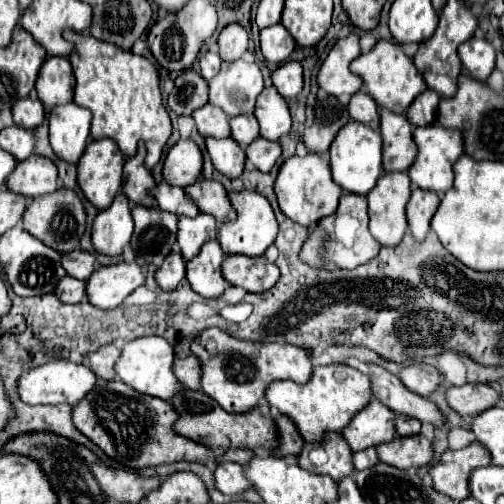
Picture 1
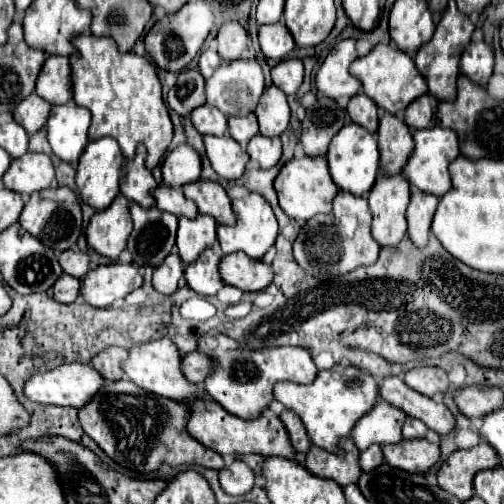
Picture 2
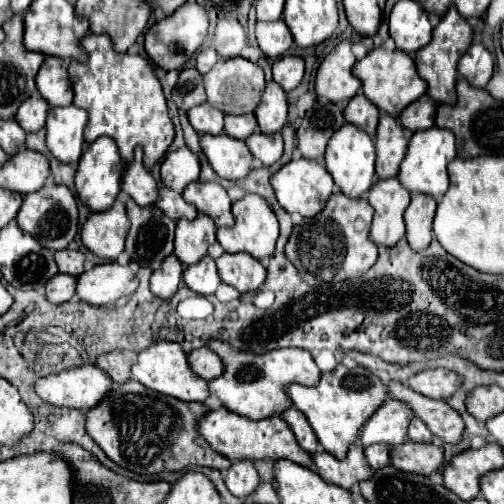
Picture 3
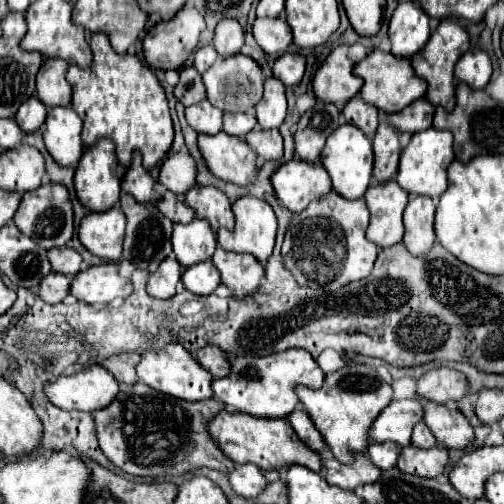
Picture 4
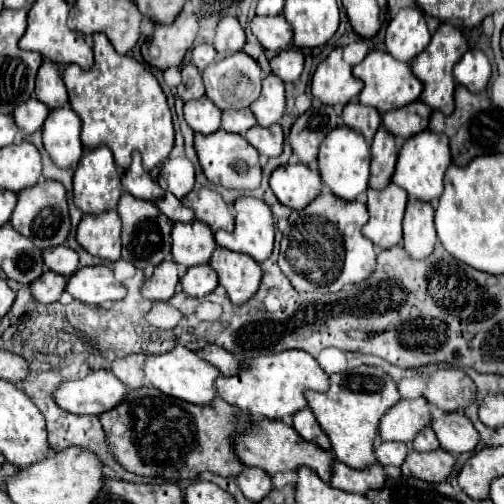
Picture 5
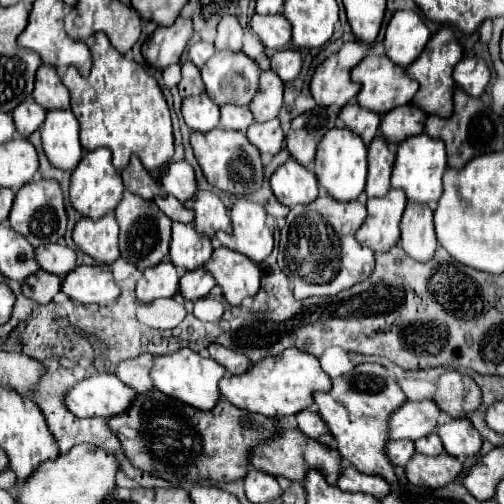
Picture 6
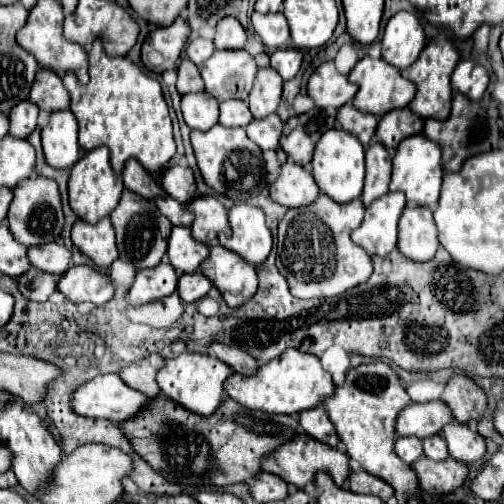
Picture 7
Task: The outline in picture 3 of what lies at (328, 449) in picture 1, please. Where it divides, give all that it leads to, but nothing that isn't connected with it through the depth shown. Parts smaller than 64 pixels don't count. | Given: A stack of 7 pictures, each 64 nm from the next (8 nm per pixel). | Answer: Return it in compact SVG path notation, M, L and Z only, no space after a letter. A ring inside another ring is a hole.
M352 444L348 450L348 456L344 460L336 460L328 452L314 454L312 458L314 458L314 470L328 484L336 484L346 490L350 490L354 484L358 484L362 480L368 480L374 474L366 462L364 448L360 448L360 444Z

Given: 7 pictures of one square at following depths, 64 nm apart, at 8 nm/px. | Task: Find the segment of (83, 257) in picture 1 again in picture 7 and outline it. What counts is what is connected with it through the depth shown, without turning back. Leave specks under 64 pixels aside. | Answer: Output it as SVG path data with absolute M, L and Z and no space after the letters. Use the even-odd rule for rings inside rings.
M46 242L36 248L28 248L30 264L54 276L60 276L64 270L68 270L70 258L72 258L70 250L58 242Z

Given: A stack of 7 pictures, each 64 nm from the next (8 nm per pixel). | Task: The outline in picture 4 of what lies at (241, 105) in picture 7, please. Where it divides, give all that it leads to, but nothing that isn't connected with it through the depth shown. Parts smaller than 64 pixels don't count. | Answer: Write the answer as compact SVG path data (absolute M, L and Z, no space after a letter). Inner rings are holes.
M226 112L224 114L224 132L232 134L232 136L244 138L256 126L258 126L258 120L256 120L254 112L242 112L242 114Z

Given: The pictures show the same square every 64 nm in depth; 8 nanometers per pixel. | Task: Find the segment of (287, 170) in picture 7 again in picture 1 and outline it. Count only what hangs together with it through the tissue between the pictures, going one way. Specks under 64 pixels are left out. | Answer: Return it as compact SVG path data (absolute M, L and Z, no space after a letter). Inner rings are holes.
M306 154L304 158L300 158L300 156L288 158L280 166L274 190L278 196L280 210L290 220L294 220L302 226L310 226L310 224L318 222L320 218L334 214L338 198L342 194L342 188L338 184L334 184L334 180L332 180L328 154Z

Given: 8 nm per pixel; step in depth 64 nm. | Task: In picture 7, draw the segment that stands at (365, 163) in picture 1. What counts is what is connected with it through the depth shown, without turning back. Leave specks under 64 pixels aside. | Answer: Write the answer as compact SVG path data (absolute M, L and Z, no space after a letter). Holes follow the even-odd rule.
M328 130L318 140L314 158L312 158L312 174L320 192L330 196L336 202L352 202L360 198L364 188L364 146L356 136L344 130Z

